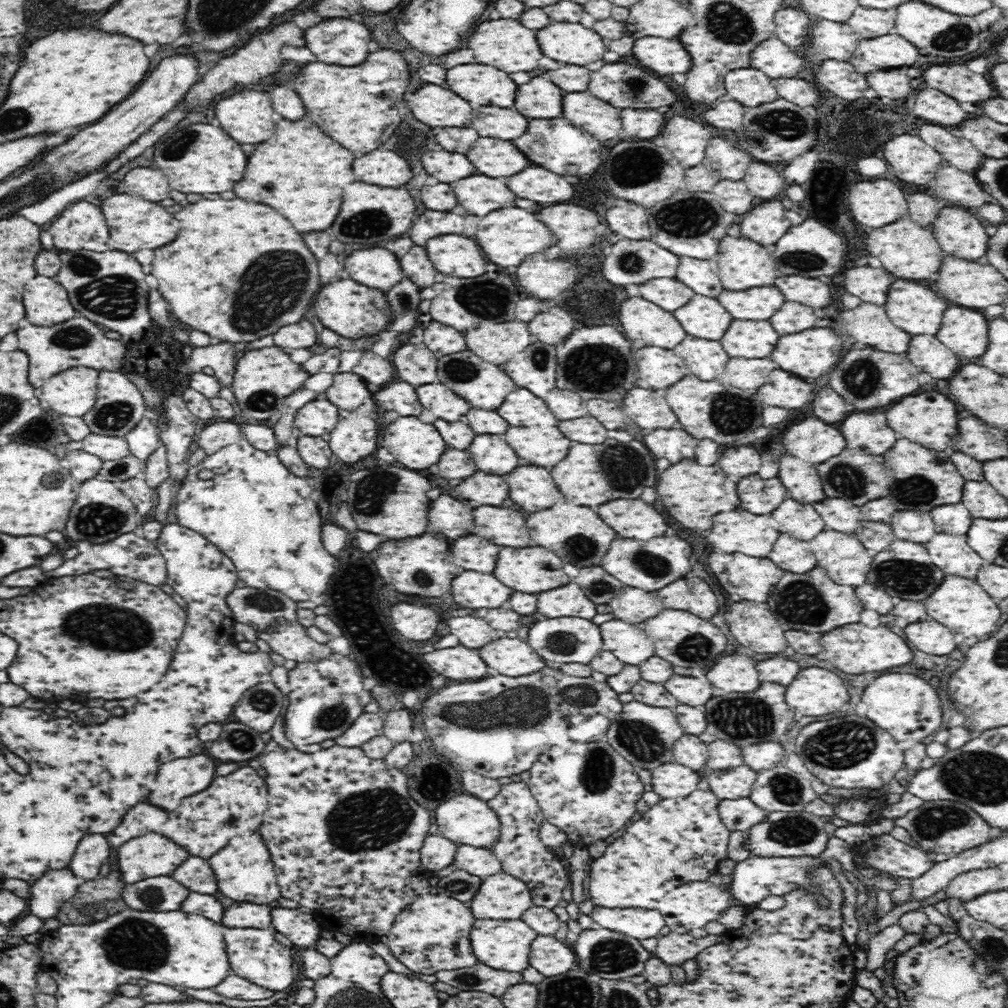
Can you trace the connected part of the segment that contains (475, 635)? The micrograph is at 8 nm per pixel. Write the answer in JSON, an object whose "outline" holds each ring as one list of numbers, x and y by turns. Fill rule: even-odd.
{"outline":[[472,615,450,618,448,628,454,636,460,638,460,644,466,646,466,648,482,648,488,642,500,638,498,634,501,634,494,630,484,619]]}

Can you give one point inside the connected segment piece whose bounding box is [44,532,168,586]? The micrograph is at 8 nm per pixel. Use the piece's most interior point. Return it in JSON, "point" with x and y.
{"point":[130,555]}

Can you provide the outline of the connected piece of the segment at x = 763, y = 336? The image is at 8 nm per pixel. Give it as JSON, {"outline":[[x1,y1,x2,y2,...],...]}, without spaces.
{"outline":[[733,319,720,338,723,350,732,358,766,358,774,350,779,334,768,320]]}

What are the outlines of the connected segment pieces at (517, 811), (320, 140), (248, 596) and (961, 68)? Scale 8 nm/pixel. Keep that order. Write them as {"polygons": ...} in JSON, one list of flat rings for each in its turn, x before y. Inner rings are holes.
{"polygons":[[[511,781,502,784,500,794,487,803,498,815,501,825,500,837,489,847,500,861,501,871,526,883,526,887,530,889,532,904,547,909,558,906,562,890,571,884,568,865,563,862,560,852,550,850,539,838,545,818,527,783]],[[306,117,292,122,284,118,276,122,274,138,256,146,248,158,246,176,234,186,234,192,238,198,270,204,290,218,298,232,326,230,340,212,344,186,356,182,352,162,354,154,326,136,313,120]],[[236,587,226,594,226,604,234,619,244,624,254,625,259,638,265,640,273,651,297,663,313,663,330,658,334,654,326,644,314,641,305,634,305,628,296,619,296,601,283,592,271,588]],[[952,64,952,66,930,66,922,78,930,88,936,88,958,102,982,102,992,98,992,84,976,74,970,72,964,64]]]}

